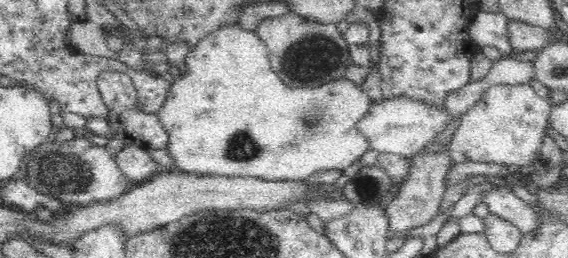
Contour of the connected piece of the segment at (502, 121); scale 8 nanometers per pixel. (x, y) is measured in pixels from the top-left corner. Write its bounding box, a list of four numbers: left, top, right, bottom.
[450,84,552,167]

